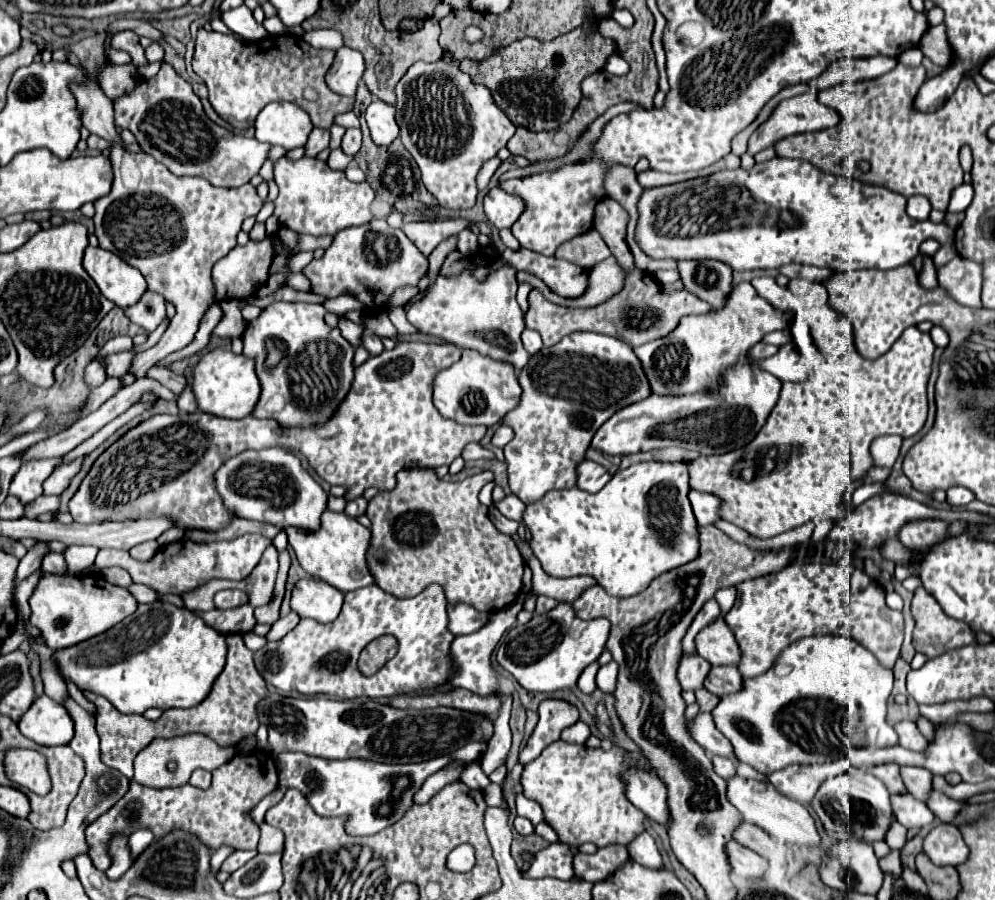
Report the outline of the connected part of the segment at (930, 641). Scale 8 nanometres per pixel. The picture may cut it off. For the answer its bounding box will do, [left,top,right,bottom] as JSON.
[910,587,976,659]

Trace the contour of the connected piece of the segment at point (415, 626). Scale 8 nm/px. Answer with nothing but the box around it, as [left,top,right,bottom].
[254,585,454,699]

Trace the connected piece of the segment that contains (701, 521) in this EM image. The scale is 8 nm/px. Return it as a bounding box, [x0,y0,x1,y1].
[690,491,720,525]

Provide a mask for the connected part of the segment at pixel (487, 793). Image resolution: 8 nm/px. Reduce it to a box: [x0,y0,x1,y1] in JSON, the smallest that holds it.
[483,785,505,808]

